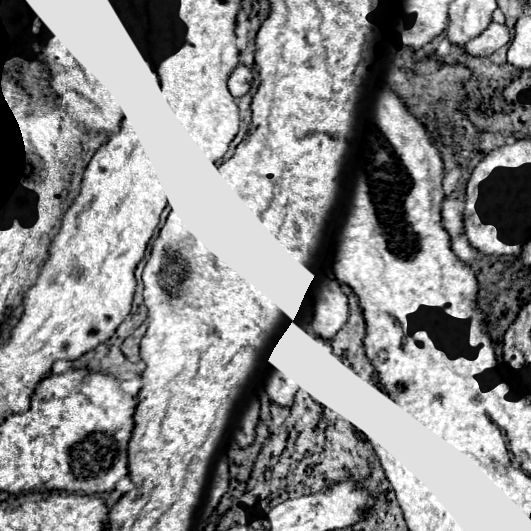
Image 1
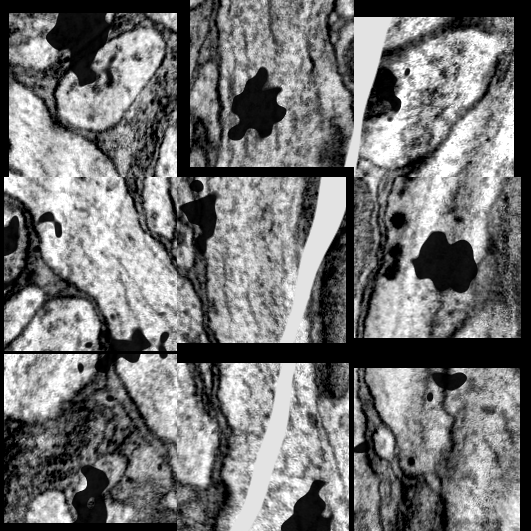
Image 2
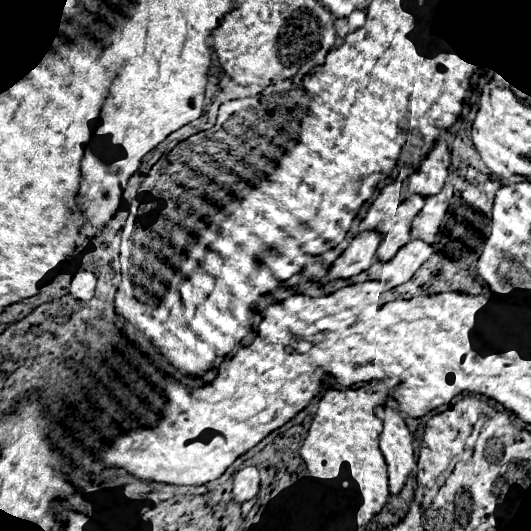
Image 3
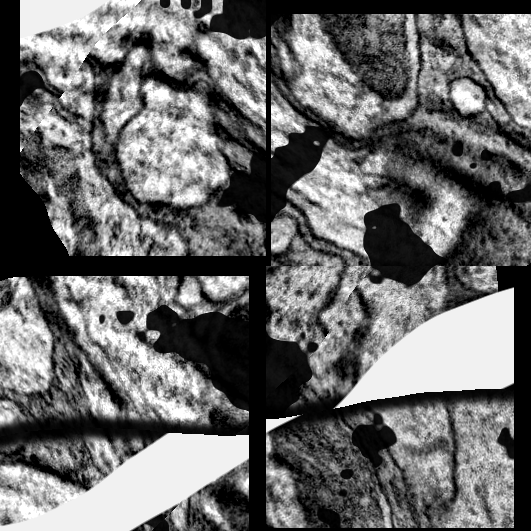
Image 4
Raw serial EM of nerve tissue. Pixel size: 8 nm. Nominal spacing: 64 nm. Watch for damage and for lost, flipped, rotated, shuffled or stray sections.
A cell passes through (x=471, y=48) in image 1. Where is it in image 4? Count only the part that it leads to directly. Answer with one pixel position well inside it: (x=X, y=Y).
(x=280, y=230)

